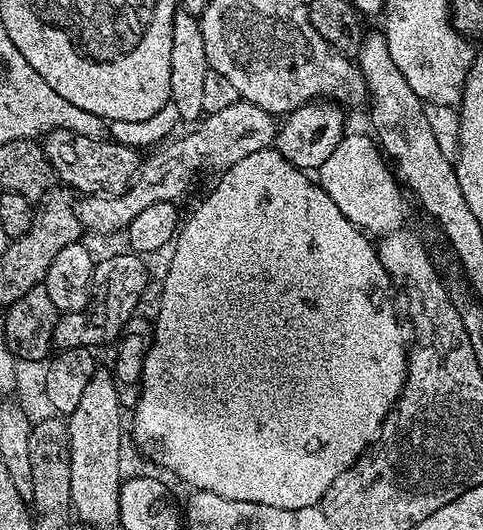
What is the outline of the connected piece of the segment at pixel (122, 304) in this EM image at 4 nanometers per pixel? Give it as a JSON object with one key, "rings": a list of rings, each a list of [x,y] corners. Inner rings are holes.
{"rings":[[[138,254],[111,255],[108,259],[100,258],[95,265],[91,278],[91,302],[89,313],[68,311],[60,314],[59,324],[55,327],[56,348],[90,347],[98,349],[102,343],[114,344],[121,329],[135,314],[137,301],[145,293],[148,273],[144,260]],[[91,313],[91,315],[89,315]]]}

